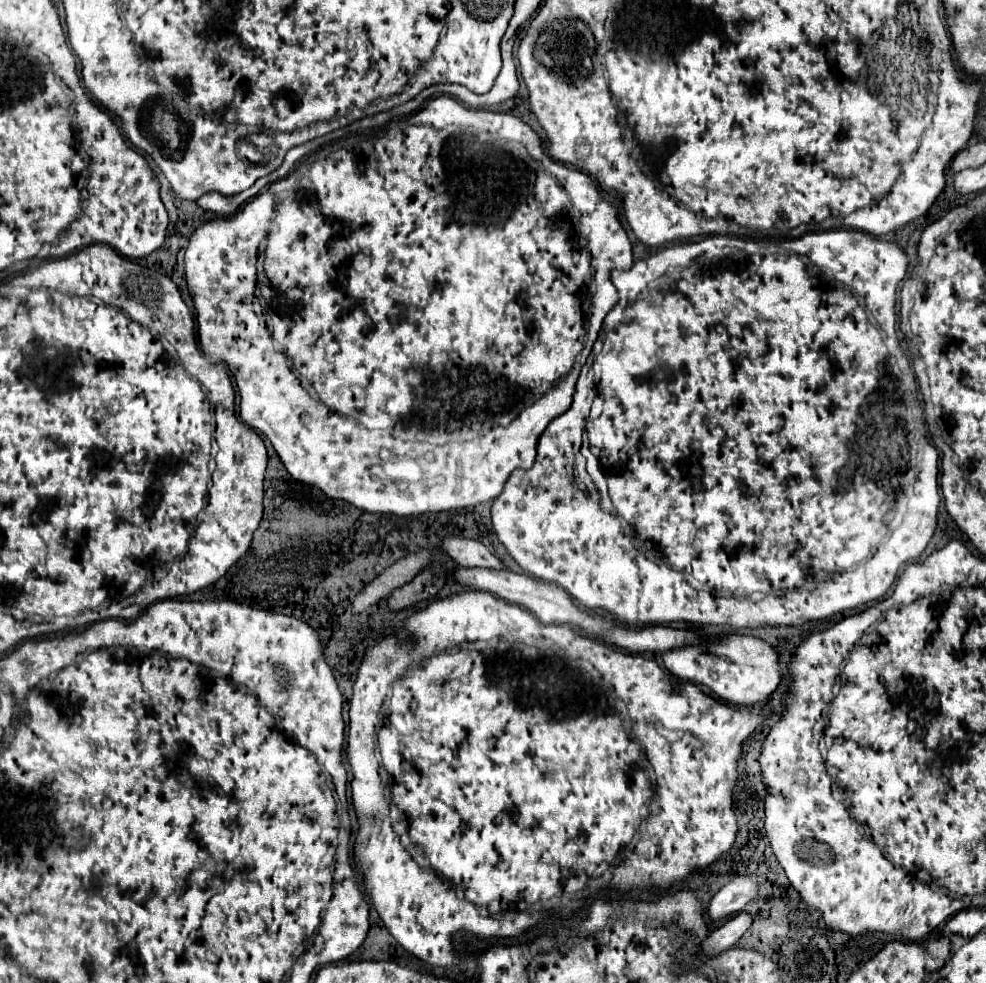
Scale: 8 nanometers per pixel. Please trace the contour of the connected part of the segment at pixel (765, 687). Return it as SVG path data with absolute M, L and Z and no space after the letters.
M731 634L725 640L717 640L715 644L707 646L687 646L671 650L663 654L663 664L679 680L703 684L711 688L717 696L733 704L765 702L771 696L771 692L777 690L783 678L779 666L779 652L765 640L739 634Z

